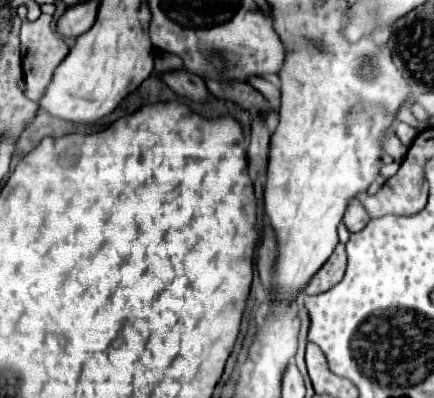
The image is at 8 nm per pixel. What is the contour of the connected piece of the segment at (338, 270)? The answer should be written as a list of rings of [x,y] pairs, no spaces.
[[[338,243],[334,253],[330,255],[330,259],[326,261],[326,265],[318,271],[318,275],[310,281],[310,285],[304,289],[304,293],[322,293],[328,291],[330,287],[334,287],[336,283],[342,281],[346,271],[346,251],[344,245]]]

